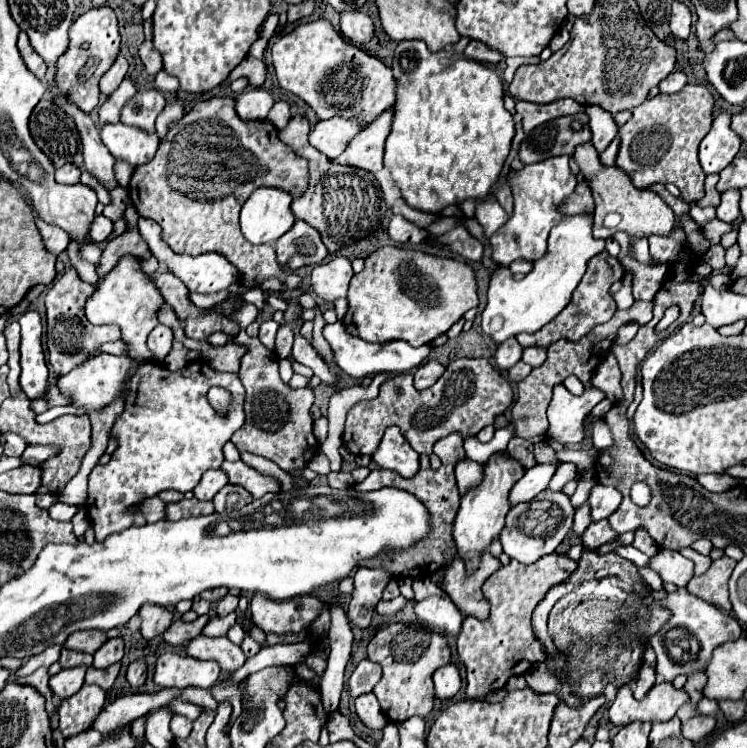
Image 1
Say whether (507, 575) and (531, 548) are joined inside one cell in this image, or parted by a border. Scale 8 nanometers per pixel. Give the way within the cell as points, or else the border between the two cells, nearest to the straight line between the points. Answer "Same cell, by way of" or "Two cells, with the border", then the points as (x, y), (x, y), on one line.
Two cells, with the border (511, 559), (518, 560), (518, 562), (528, 565), (533, 564), (534, 562), (537, 562), (540, 558), (546, 557), (548, 554), (553, 554), (555, 552)

